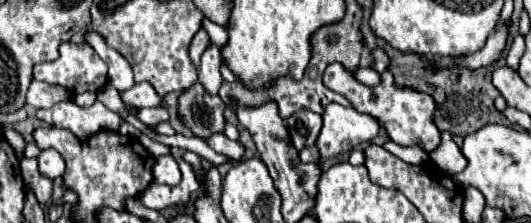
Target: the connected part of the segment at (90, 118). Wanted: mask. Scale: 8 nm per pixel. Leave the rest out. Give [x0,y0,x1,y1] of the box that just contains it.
[36,100,122,140]

